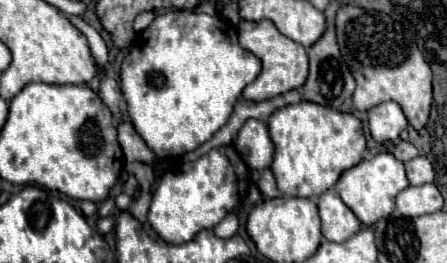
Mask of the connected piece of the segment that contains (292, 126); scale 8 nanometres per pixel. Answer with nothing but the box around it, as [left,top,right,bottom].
[269,102,367,198]

